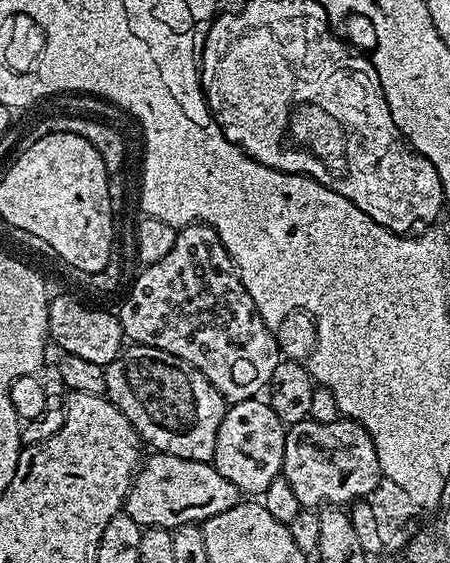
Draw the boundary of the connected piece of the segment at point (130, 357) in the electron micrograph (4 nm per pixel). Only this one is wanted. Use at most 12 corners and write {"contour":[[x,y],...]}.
{"contour":[[131,344],[105,396],[152,451],[214,459],[228,403],[193,364]]}

